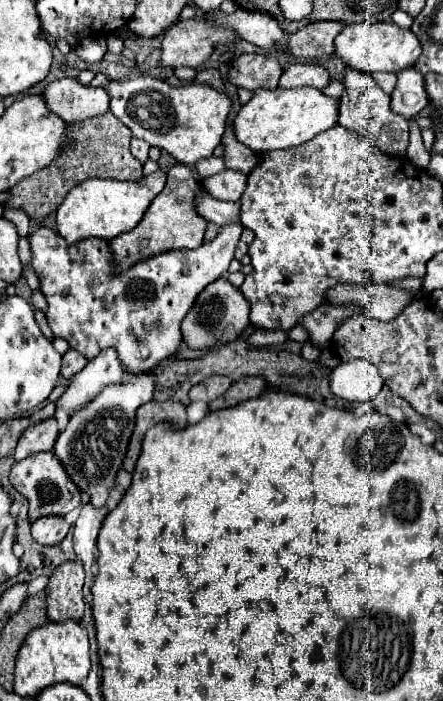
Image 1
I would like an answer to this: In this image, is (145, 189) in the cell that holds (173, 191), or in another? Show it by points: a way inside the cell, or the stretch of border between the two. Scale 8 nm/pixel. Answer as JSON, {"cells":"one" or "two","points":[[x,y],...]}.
{"cells":"two","points":[[110,241],[121,235],[121,233],[133,230],[139,224],[153,199],[163,190],[167,172]]}

